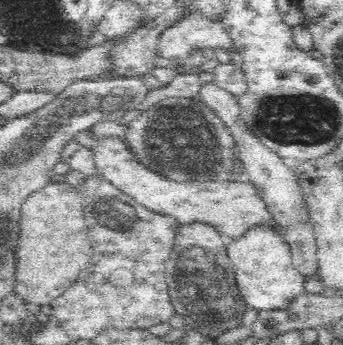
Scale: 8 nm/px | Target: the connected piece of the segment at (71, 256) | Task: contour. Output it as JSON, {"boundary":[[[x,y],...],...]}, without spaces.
{"boundary":[[[64,182],[50,183],[42,191],[30,195],[21,209],[20,243],[18,243],[18,271],[16,271],[16,287],[20,297],[37,306],[50,305],[50,301],[62,295],[68,287],[79,278],[80,271],[90,261],[90,243],[88,243],[88,229],[82,211],[81,195],[75,187]]]}

